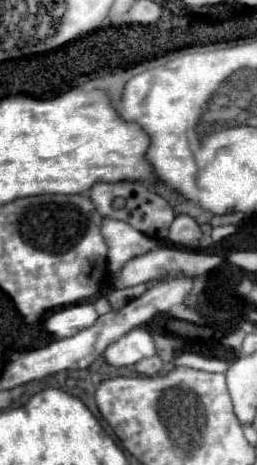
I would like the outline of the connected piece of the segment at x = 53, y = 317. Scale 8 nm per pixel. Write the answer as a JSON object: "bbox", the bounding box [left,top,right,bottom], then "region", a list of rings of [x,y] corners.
{"bbox":[43,302,99,338],"region":[[[91,302],[75,304],[71,308],[61,308],[49,314],[43,322],[45,330],[53,334],[53,338],[69,338],[77,334],[83,328],[93,326],[93,322],[99,318]]]}

